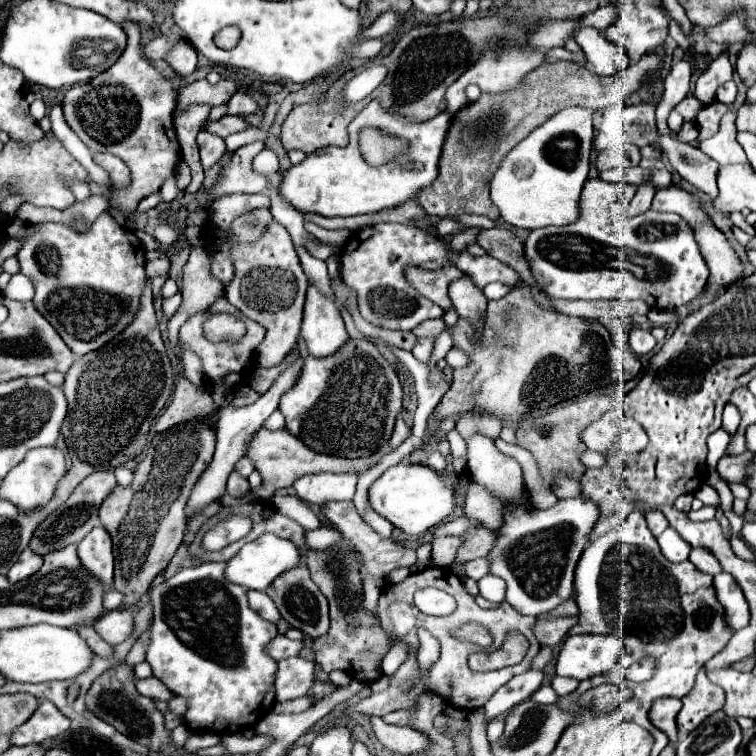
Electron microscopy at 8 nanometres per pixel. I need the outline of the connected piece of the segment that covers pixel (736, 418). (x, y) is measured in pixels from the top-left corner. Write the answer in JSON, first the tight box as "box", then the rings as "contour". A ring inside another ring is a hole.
{"box":[722,404,740,438],"contour":[[[726,404],[724,418],[722,418],[722,430],[726,430],[730,434],[730,438],[734,438],[736,430],[738,430],[738,424],[740,424],[740,414],[738,414],[736,406]]]}

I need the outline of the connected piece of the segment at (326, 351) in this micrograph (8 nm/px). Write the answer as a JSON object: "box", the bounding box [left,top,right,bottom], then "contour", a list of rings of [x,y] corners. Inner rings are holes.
{"box":[300,282,348,356],"contour":[[[312,282],[306,294],[300,336],[306,340],[312,356],[330,356],[348,340],[338,304],[322,294]]]}

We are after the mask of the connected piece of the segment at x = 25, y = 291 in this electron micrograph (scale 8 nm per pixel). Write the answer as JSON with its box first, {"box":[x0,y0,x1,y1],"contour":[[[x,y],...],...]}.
{"box":[2,274,34,302],"contour":[[[14,274],[12,276],[12,280],[8,282],[8,286],[2,290],[2,294],[6,296],[6,298],[10,298],[10,300],[22,300],[22,302],[28,302],[28,300],[32,300],[32,296],[34,296],[34,286],[32,286],[32,282],[24,276],[24,274]]]}

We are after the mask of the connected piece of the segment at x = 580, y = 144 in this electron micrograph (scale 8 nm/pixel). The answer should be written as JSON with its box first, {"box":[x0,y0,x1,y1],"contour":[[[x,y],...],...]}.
{"box":[490,108,594,230],"contour":[[[564,108],[518,142],[500,162],[490,182],[490,196],[508,224],[536,230],[542,226],[564,226],[578,218],[580,190],[590,170],[592,116],[594,110],[590,108]]]}

